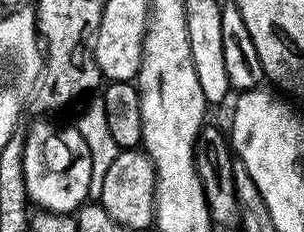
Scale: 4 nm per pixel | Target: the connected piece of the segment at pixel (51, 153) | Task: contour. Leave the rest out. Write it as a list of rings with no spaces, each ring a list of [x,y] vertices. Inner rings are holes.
[[[37,122],[30,130],[24,131],[25,136],[25,155],[23,156],[23,176],[27,180],[27,192],[29,193],[29,201],[34,207],[47,210],[51,213],[72,215],[74,212],[86,205],[89,198],[89,189],[91,188],[91,151],[87,148],[87,140],[83,140],[83,136],[72,125],[56,126],[53,122]]]

